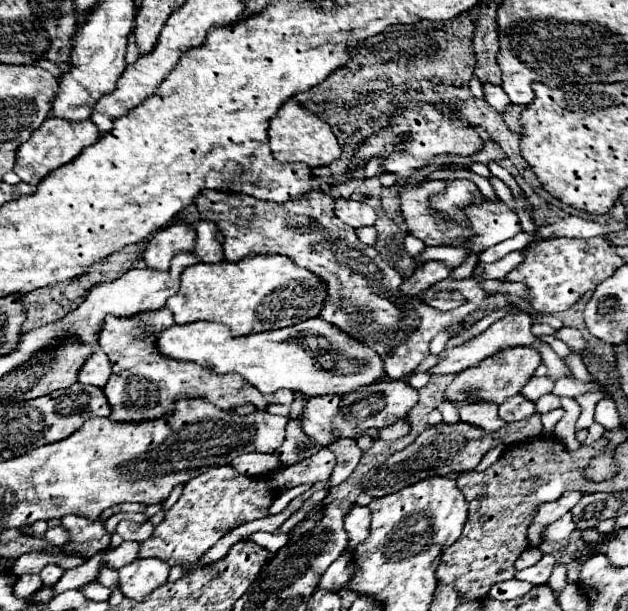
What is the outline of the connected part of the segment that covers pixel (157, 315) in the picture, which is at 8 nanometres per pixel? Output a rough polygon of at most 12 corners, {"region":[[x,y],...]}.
{"region":[[169,309],[107,317],[99,347],[113,375],[111,421],[161,419],[179,397],[223,411],[291,405],[293,391],[259,393],[155,353]]}

